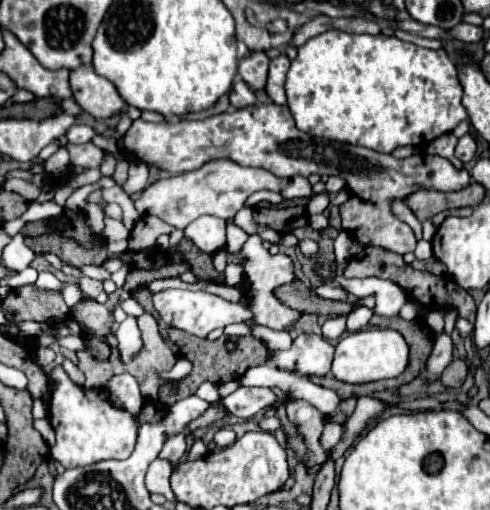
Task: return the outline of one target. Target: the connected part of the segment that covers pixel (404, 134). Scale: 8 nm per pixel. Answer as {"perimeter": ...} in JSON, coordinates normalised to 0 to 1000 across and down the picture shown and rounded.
{"perimeter":[[[671,57],[671,61],[663,61],[663,65],[655,65],[639,76],[631,76],[622,88],[610,92],[610,104],[606,104],[602,120],[594,120],[582,178],[586,178],[586,210],[598,225],[610,257],[631,261],[635,269],[663,269],[663,273],[676,273],[676,276],[741,284],[741,288],[753,288],[753,292],[773,296],[773,300],[798,300],[806,288],[822,288],[822,284],[859,284],[859,276],[863,276],[863,284],[880,280],[884,273],[892,273],[908,261],[920,261],[941,237],[953,233],[953,218],[941,206],[945,171],[933,155],[933,131],[916,116],[916,108],[904,96],[892,96],[892,100],[863,96],[863,92],[851,92],[843,84],[827,84],[827,80],[814,80],[810,73],[790,73],[790,69],[778,69],[778,65],[773,69],[749,69],[749,65],[716,69],[716,65],[692,61],[692,57]]]}

